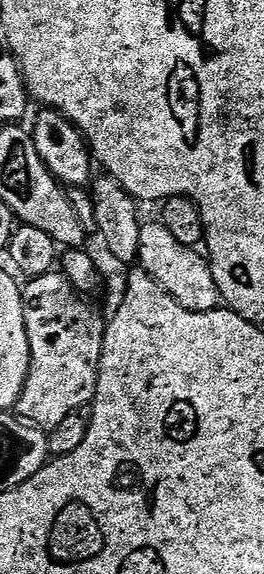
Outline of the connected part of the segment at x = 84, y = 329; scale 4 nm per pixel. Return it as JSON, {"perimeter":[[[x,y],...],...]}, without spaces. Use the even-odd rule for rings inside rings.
{"perimeter":[[[62,271],[36,276],[26,283],[22,285],[23,309],[31,339],[31,374],[17,412],[28,424],[50,430],[94,401],[109,324]]]}

